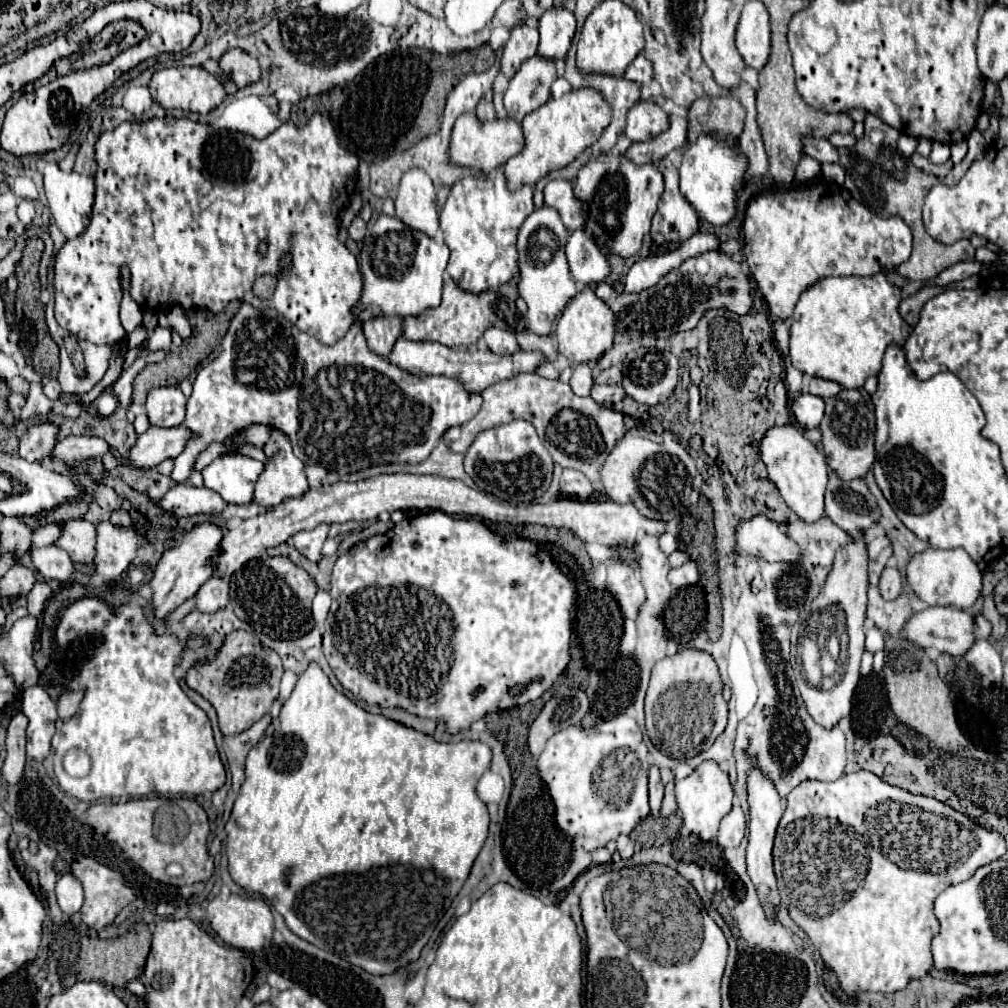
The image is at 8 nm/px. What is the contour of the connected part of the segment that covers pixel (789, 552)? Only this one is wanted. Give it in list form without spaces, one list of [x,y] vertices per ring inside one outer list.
[[[757,515],[737,527],[737,553],[761,557],[769,563],[797,561],[799,545],[787,537],[787,529],[765,515]]]

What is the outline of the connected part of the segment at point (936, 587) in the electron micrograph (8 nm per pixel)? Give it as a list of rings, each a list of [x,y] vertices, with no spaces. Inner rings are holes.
[[[927,549],[911,557],[907,565],[907,581],[915,595],[927,605],[947,605],[957,609],[969,609],[981,595],[983,573],[977,563],[971,561],[965,549]]]

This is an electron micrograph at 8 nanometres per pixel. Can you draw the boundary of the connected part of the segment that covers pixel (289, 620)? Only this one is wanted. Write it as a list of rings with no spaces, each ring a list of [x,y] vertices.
[[[261,557],[249,561],[229,583],[229,599],[235,615],[247,621],[257,633],[265,633],[271,639],[297,639],[313,627],[311,599],[315,591],[317,585],[313,577],[287,557]]]

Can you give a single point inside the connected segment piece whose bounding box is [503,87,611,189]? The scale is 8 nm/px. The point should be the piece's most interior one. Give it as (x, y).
(558, 131)

